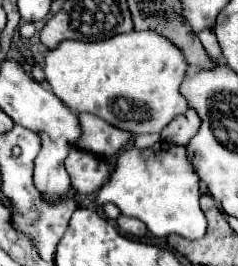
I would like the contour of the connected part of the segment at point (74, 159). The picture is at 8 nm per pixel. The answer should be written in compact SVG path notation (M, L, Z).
M71 149L65 165L71 177L71 185L77 193L97 191L99 187L103 187L103 183L107 183L111 175L111 167L103 159L83 149Z

